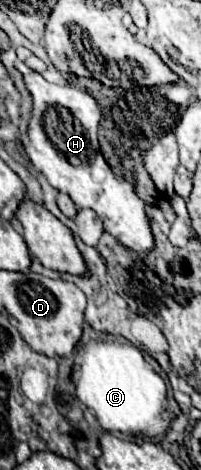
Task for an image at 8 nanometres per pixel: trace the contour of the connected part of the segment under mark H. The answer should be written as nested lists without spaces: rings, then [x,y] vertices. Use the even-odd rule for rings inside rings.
[[[40,73],[24,75],[24,81],[32,95],[32,113],[26,141],[18,143],[20,157],[42,173],[54,189],[68,193],[78,207],[92,209],[104,221],[104,229],[122,245],[136,251],[150,251],[154,247],[154,239],[144,203],[138,199],[130,183],[116,179],[98,149],[96,131],[102,115],[92,95],[70,85],[60,87],[48,83]]]

